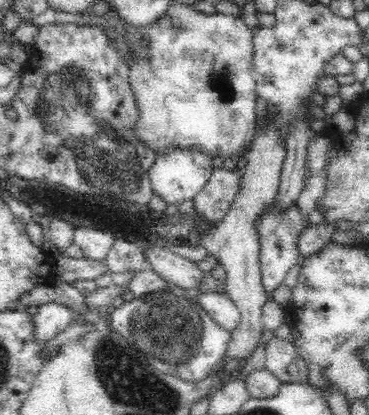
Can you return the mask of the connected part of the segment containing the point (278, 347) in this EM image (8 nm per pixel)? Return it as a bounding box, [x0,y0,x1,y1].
[264,337,309,383]

